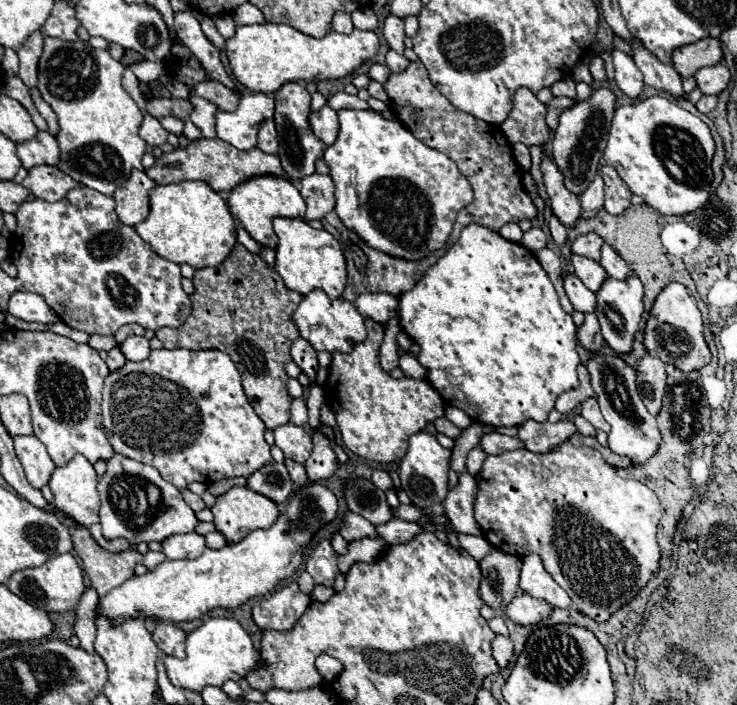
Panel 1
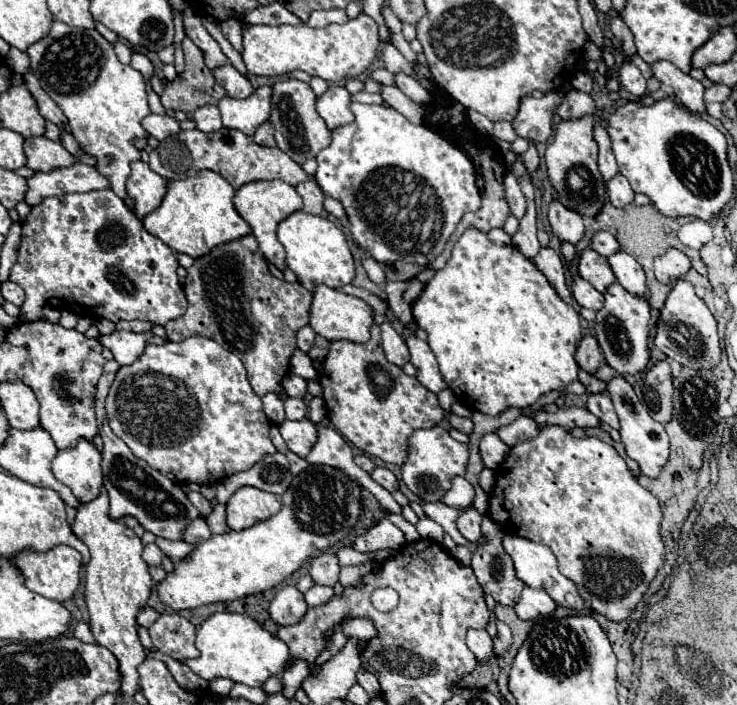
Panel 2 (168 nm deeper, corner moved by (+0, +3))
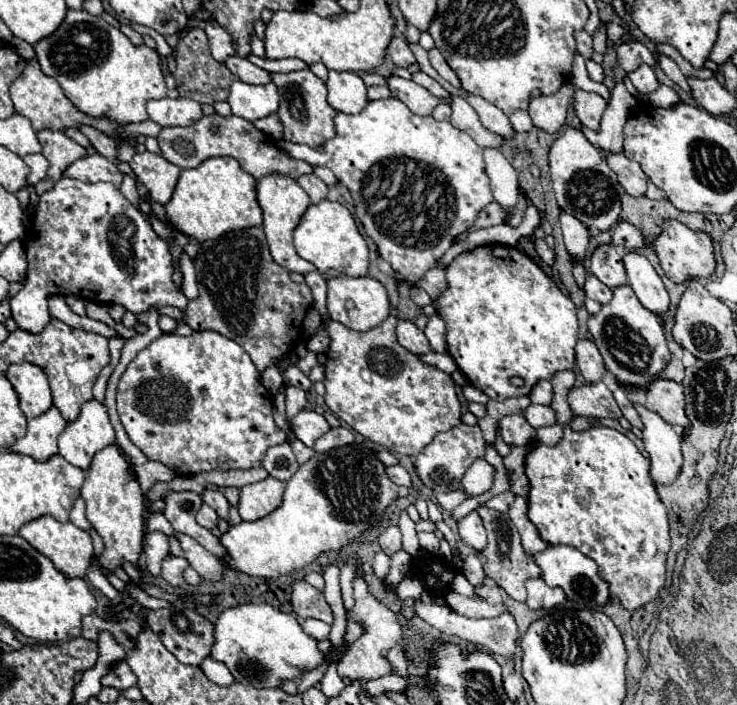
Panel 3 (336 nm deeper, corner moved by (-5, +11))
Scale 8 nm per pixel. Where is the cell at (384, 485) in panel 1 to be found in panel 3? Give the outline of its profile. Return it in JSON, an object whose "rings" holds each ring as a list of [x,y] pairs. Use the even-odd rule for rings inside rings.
{"rings":[[[393,465],[393,467],[387,467],[387,477],[397,483],[397,485],[405,485],[405,487],[411,487],[411,479],[409,479],[409,473],[401,467],[401,465]]]}

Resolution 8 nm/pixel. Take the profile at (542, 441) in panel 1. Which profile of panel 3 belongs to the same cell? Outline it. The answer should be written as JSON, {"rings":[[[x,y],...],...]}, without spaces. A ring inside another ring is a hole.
{"rings":[[[603,381],[585,385],[579,389],[571,389],[569,391],[569,407],[575,415],[593,417],[593,419],[601,419],[601,417],[619,419],[621,417],[621,411]]]}

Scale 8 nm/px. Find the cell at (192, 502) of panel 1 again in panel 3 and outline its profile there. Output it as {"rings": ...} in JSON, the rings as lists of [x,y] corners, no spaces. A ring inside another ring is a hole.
{"rings":[[[205,489],[203,493],[201,493],[201,497],[203,497],[203,503],[207,503],[219,517],[223,517],[223,519],[227,519],[227,513],[229,513],[229,503],[227,503],[227,499],[223,497],[223,493],[219,493],[219,491],[209,491],[209,489]]]}

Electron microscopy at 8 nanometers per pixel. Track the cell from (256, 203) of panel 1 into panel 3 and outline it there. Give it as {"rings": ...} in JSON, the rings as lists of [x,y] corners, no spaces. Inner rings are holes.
{"rings":[[[273,173],[273,175],[265,175],[257,181],[257,203],[261,205],[261,211],[263,211],[263,231],[267,235],[267,243],[269,243],[269,249],[271,249],[271,255],[273,255],[275,263],[285,267],[287,271],[297,271],[301,275],[309,273],[309,271],[315,271],[315,267],[309,261],[301,259],[295,253],[293,239],[291,239],[293,229],[297,227],[301,215],[305,213],[305,209],[311,203],[309,195],[297,185],[295,179]]]}

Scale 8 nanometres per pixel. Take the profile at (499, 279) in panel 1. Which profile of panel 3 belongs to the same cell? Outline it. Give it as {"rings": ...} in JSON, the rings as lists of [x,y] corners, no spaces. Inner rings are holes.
{"rings":[[[483,245],[463,251],[445,269],[445,279],[447,289],[433,305],[435,315],[439,315],[447,327],[447,353],[455,359],[467,381],[489,399],[505,401],[509,397],[529,395],[539,381],[551,381],[555,373],[575,367],[575,343],[579,333],[577,307],[523,251],[509,245]],[[513,375],[525,379],[525,385],[513,387],[509,381]]]}

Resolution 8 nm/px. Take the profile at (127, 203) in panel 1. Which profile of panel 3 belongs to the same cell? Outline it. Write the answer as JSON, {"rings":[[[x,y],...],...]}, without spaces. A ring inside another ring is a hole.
{"rings":[[[145,151],[135,153],[129,161],[129,167],[133,169],[133,173],[137,173],[137,181],[141,181],[141,185],[149,189],[149,197],[153,197],[153,201],[165,205],[171,199],[181,173],[177,165],[165,161],[157,153]]]}

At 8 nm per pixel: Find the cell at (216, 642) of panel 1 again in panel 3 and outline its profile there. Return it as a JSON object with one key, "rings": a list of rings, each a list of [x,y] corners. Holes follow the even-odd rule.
{"rings":[[[243,603],[239,607],[225,609],[215,623],[215,643],[209,657],[225,663],[235,681],[253,687],[279,687],[283,679],[301,677],[305,671],[315,669],[325,659],[325,655],[317,649],[317,641],[303,633],[295,615],[283,613],[267,603]]]}

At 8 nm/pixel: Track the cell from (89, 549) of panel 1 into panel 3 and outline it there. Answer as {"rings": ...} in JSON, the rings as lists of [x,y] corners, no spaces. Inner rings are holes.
{"rings":[[[109,445],[101,449],[89,467],[89,473],[85,477],[85,483],[81,487],[81,497],[87,505],[87,519],[93,525],[93,529],[103,537],[105,549],[99,557],[99,563],[107,571],[115,571],[117,567],[123,567],[125,561],[129,561],[135,569],[139,569],[139,557],[143,551],[143,493],[139,487],[139,481],[127,471],[127,461],[121,457],[119,445]]]}

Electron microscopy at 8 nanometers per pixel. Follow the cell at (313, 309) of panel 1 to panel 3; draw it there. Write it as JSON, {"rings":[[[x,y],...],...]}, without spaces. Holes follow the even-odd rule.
{"rings":[[[341,275],[327,281],[327,311],[329,311],[329,319],[335,319],[349,329],[369,331],[377,327],[385,317],[389,317],[391,305],[389,305],[385,287],[379,281],[371,277]]]}

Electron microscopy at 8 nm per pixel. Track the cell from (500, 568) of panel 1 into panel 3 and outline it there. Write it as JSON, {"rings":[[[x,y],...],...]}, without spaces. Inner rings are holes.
{"rings":[[[479,507],[477,513],[481,515],[483,525],[487,529],[487,547],[481,551],[481,561],[483,561],[485,575],[491,577],[501,589],[505,589],[509,597],[513,597],[517,601],[525,601],[525,597],[527,597],[525,581],[531,579],[531,577],[541,577],[539,567],[523,551],[523,547],[519,543],[517,527],[511,523],[507,513],[499,513],[499,511],[493,511],[493,509],[487,509],[487,507]]]}

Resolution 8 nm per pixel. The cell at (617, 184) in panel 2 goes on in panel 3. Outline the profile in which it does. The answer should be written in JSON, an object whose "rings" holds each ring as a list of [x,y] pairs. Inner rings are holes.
{"rings":[[[623,153],[621,155],[609,155],[607,157],[607,163],[609,167],[617,173],[619,177],[619,185],[633,197],[639,197],[645,193],[647,189],[647,177],[645,173],[641,171],[639,163],[635,161],[629,161]]]}

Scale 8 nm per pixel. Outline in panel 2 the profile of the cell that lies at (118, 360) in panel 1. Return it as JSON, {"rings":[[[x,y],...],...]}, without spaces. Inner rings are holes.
{"rings":[[[114,359],[106,361],[104,373],[102,373],[102,377],[98,381],[98,387],[96,387],[96,419],[98,419],[98,427],[100,427],[100,437],[104,441],[102,471],[104,471],[104,487],[108,489],[108,495],[110,495],[110,515],[114,519],[134,515],[140,521],[140,525],[144,525],[144,529],[152,531],[154,535],[164,537],[164,539],[182,541],[186,525],[192,519],[200,517],[196,507],[188,501],[186,493],[182,491],[182,487],[178,483],[170,481],[160,471],[152,469],[146,461],[140,461],[138,457],[134,457],[134,453],[128,449],[128,445],[122,439],[118,439],[112,433],[112,429],[108,427],[104,401],[106,401],[108,389],[112,385],[114,375],[116,375],[118,369],[120,369],[120,365]]]}

